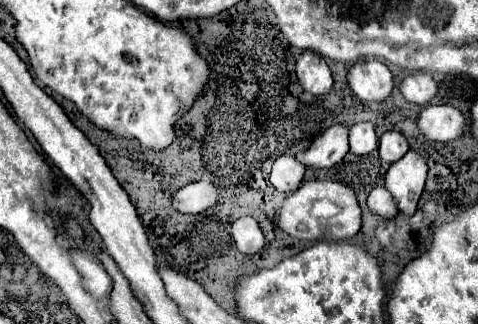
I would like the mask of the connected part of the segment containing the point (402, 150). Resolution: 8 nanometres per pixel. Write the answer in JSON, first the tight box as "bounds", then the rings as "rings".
{"bounds":[378,130,410,162],"rings":[[[390,130],[390,132],[384,132],[380,136],[380,142],[378,142],[378,152],[380,152],[380,158],[384,162],[396,162],[400,160],[406,152],[410,150],[408,146],[408,140],[404,138],[402,132],[396,132],[396,130]]]}

